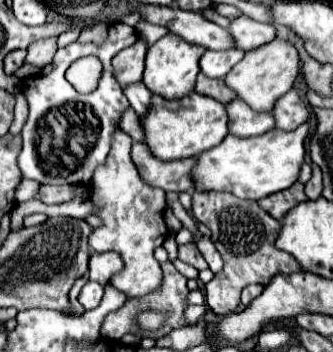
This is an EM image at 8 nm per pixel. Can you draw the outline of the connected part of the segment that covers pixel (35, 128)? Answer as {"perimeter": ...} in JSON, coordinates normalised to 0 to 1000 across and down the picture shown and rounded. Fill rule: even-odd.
{"perimeter":[[[378,65],[336,71],[324,82],[324,116],[312,128],[288,134],[276,122],[210,122],[204,134],[174,139],[174,151],[162,156],[162,196],[144,213],[102,213],[72,224],[66,264],[84,281],[90,327],[78,355],[66,361],[72,412],[54,446],[54,469],[78,509],[102,509],[126,526],[258,526],[276,509],[288,474],[312,469],[330,429],[336,378],[354,366],[360,332],[378,304],[390,304],[378,270],[360,253],[342,253],[342,224],[336,213],[318,213],[318,202],[330,196],[330,168],[408,116],[414,99],[402,77]],[[252,156],[288,156],[306,179],[294,253],[264,270],[222,259],[222,247],[192,224],[192,202],[204,196],[204,185]]]}

